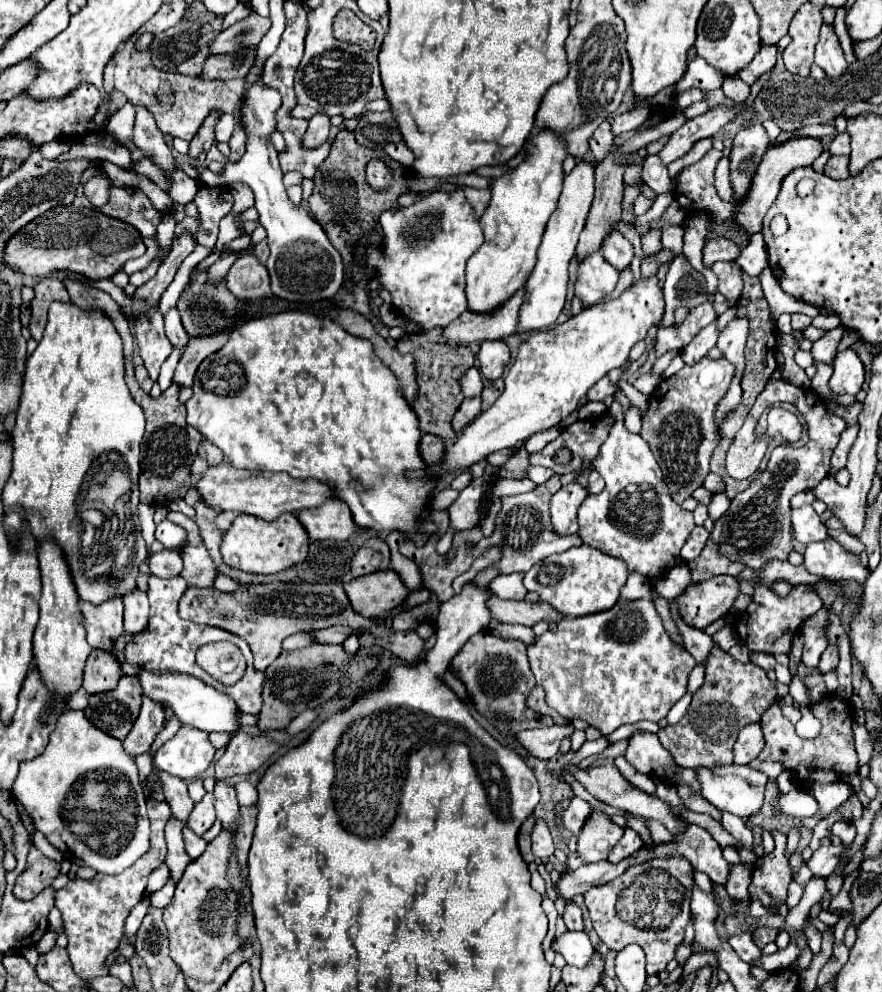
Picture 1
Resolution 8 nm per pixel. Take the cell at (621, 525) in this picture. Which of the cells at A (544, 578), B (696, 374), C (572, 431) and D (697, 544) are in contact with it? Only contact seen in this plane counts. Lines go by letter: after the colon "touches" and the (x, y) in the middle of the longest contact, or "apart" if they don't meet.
A: touches (609, 555)
B: touches (660, 469)
C: touches (606, 438)
D: touches (684, 544)

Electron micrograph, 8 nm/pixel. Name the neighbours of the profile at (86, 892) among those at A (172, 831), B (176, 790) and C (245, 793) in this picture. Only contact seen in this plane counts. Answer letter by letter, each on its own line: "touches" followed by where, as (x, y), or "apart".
A: touches (165, 839)
B: touches (168, 805)
C: apart

